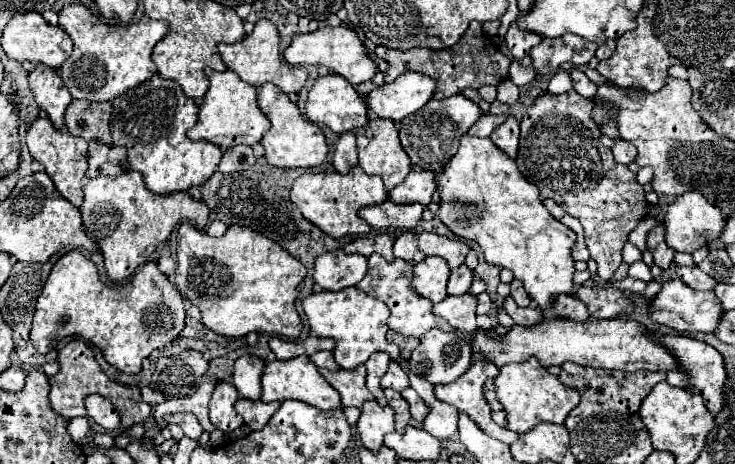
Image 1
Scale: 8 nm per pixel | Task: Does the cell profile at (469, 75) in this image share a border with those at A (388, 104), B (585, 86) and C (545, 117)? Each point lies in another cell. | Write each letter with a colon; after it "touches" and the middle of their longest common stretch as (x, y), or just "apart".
A: touches (421, 73)
B: apart
C: apart

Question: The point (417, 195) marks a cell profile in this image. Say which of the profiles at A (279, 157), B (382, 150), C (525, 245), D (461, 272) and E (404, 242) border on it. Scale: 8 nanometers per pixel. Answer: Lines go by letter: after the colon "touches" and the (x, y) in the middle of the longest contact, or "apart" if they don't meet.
A: apart
B: touches (400, 182)
C: touches (436, 189)
D: apart
E: apart

